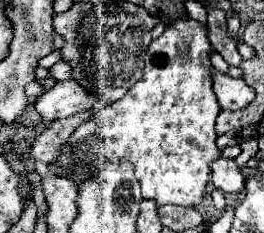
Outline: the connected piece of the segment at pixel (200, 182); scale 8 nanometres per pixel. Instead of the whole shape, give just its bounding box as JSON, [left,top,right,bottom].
[54,19,220,207]

